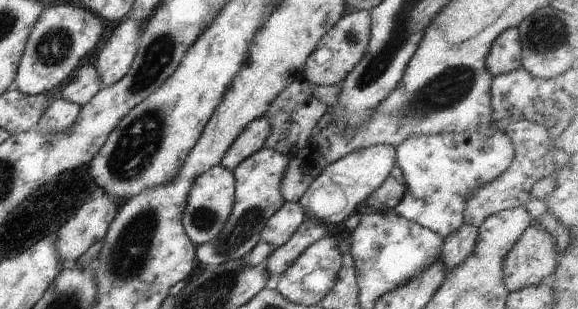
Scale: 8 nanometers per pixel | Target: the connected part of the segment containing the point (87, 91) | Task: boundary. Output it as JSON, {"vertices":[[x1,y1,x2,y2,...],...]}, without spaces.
{"vertices":[[83,65,73,73,73,79,61,91,61,97,76,103,78,106,86,104,103,87,99,74,94,65]]}

